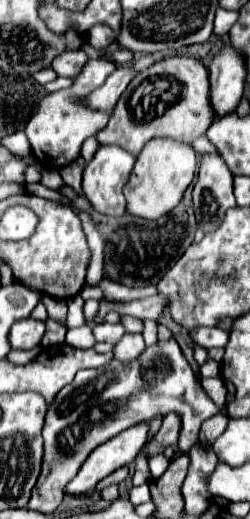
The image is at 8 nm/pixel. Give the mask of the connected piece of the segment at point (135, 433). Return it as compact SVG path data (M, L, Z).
M139 423L131 429L125 429L117 437L109 439L107 443L99 445L95 451L91 451L91 455L85 459L85 463L81 465L75 479L71 479L71 483L67 483L65 493L75 495L75 497L87 495L95 489L95 485L101 479L111 475L115 469L131 463L137 457L139 449L145 445L147 431L149 431L149 425Z

